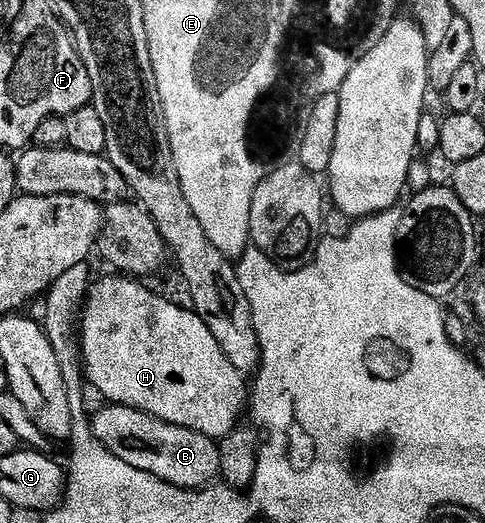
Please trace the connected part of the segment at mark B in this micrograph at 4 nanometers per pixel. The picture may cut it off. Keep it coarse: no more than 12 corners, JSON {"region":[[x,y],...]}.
{"region":[[108,403],[91,433],[121,462],[178,488],[220,479],[219,445]]}

